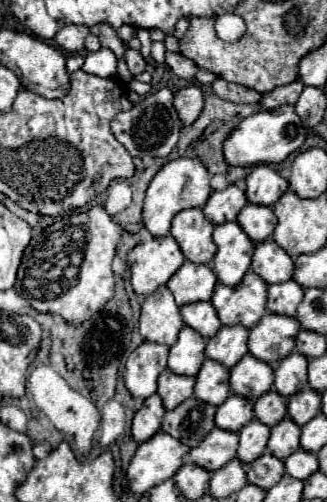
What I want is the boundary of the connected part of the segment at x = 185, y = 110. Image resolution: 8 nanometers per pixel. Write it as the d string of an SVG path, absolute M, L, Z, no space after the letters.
M191 85L187 89L181 89L175 93L175 99L173 99L173 105L179 113L179 119L183 125L191 125L201 109L203 109L203 93L197 85Z

